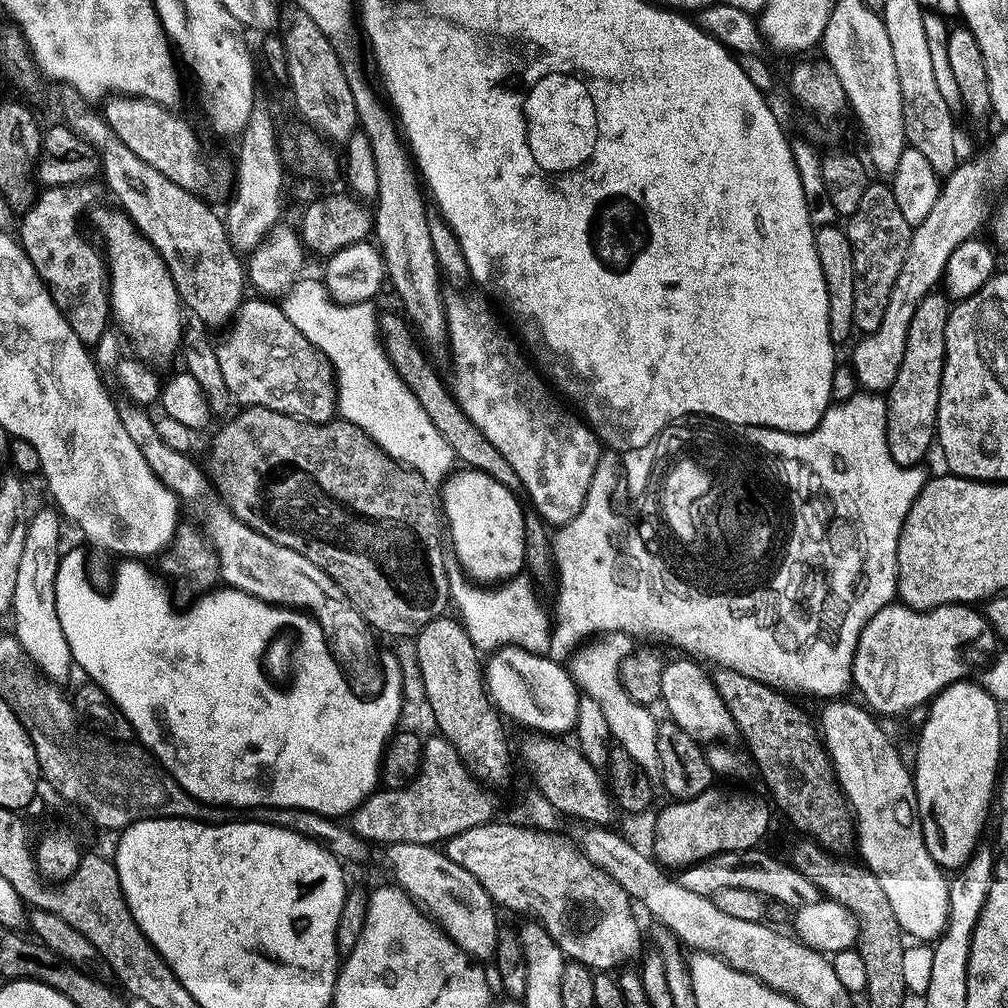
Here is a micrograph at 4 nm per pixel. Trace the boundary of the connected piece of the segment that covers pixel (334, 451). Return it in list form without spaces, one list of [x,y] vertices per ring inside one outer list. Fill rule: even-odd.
[[[250,406],[249,408],[241,407],[240,413],[237,414],[233,420],[231,418],[225,419],[225,424],[221,426],[216,432],[216,437],[212,440],[212,445],[208,448],[208,464],[206,463],[206,471],[214,485],[215,491],[219,492],[220,499],[227,504],[228,509],[236,515],[243,524],[249,524],[254,530],[258,530],[258,534],[262,534],[266,538],[270,538],[270,542],[278,542],[282,546],[290,546],[290,550],[298,550],[298,554],[302,554],[302,558],[308,558],[310,562],[314,562],[314,566],[318,566],[331,578],[331,580],[339,586],[343,599],[354,606],[354,610],[358,610],[358,614],[364,619],[364,623],[368,625],[369,629],[375,630],[377,633],[385,632],[388,636],[408,636],[408,638],[415,637],[417,632],[422,630],[422,626],[426,626],[430,622],[434,622],[442,615],[445,615],[450,608],[450,597],[448,594],[448,570],[449,565],[444,564],[444,548],[446,552],[446,544],[440,538],[442,536],[442,518],[438,513],[438,502],[432,498],[433,489],[426,483],[424,479],[411,468],[406,468],[404,465],[398,463],[396,460],[391,460],[387,454],[371,440],[371,438],[363,432],[358,426],[354,426],[349,420],[343,418],[333,418],[326,421],[324,424],[315,424],[309,420],[302,420],[299,416],[291,416],[290,414],[282,414],[270,410],[266,406]]]

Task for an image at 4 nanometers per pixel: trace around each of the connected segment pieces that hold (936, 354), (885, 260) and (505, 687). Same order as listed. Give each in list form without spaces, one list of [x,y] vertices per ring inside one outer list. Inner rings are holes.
[[[933,290],[918,302],[914,318],[910,318],[910,330],[906,334],[906,354],[902,354],[902,366],[889,386],[886,399],[886,442],[890,458],[903,468],[923,465],[924,455],[933,451],[936,440],[936,415],[942,386],[942,370],[946,358],[946,322],[950,300],[943,291]]]
[[[868,183],[862,202],[858,202],[858,210],[847,217],[846,231],[854,254],[854,328],[857,333],[867,334],[882,326],[886,306],[890,306],[890,290],[894,290],[894,282],[898,282],[898,274],[902,271],[902,262],[906,262],[906,250],[910,250],[913,227],[906,222],[902,210],[898,210],[898,202],[894,202],[894,194],[887,183]]]
[[[507,647],[497,648],[487,657],[483,665],[484,687],[488,689],[488,698],[496,706],[496,711],[501,717],[509,721],[517,720],[520,724],[526,724],[540,734],[564,734],[571,733],[576,727],[578,710],[580,709],[581,693],[578,685],[572,679],[571,672],[563,663],[551,660],[547,654],[539,652],[527,652],[521,648]]]

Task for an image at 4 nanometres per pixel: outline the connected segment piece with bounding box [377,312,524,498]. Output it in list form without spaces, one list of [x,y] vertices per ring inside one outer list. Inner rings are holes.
[[[383,312],[377,317],[377,331],[388,360],[394,366],[395,372],[407,384],[407,388],[418,398],[419,405],[427,417],[434,423],[435,429],[446,439],[453,457],[465,467],[476,468],[489,474],[495,481],[502,482],[516,497],[524,496],[522,480],[515,473],[513,466],[490,442],[488,438],[468,418],[447,383],[442,382],[437,370],[432,366],[427,356],[422,352],[421,343],[415,338],[413,329],[401,313]]]

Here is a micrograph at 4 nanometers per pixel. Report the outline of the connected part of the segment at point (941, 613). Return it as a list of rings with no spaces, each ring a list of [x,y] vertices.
[[[893,602],[878,610],[878,614],[866,622],[852,659],[852,684],[864,695],[863,703],[881,717],[900,716],[919,704],[927,705],[943,688],[965,679],[964,655],[967,652],[974,651],[976,644],[989,654],[995,653],[998,648],[998,637],[992,631],[987,615],[978,609],[971,604],[943,604],[924,612],[915,612],[905,604]]]

